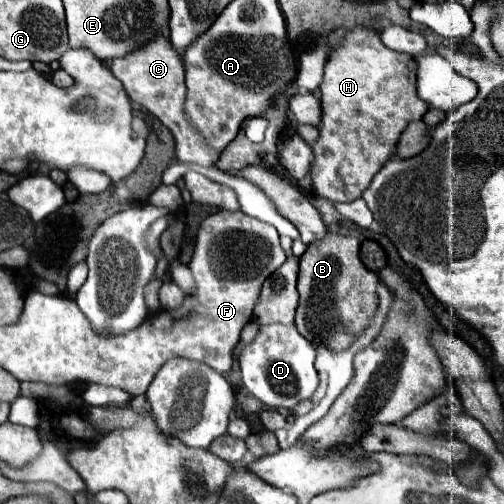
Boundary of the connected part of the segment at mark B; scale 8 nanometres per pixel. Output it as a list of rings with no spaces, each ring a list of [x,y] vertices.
[[[328,234],[322,240],[312,242],[304,252],[304,256],[300,258],[300,272],[298,272],[300,304],[296,310],[296,328],[312,344],[326,344],[332,350],[348,348],[354,336],[370,324],[376,312],[376,306],[378,306],[376,284],[378,284],[378,276],[370,272],[360,260],[360,240],[356,236]]]

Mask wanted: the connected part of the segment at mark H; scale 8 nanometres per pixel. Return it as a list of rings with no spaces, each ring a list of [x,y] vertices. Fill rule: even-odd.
[[[350,28],[340,48],[336,48],[326,60],[322,84],[320,84],[322,118],[320,136],[314,144],[314,160],[310,168],[312,184],[318,196],[330,202],[358,200],[370,186],[380,168],[394,156],[400,134],[412,120],[422,120],[428,112],[428,104],[416,96],[416,60],[408,54],[386,48],[380,36],[368,28]]]

